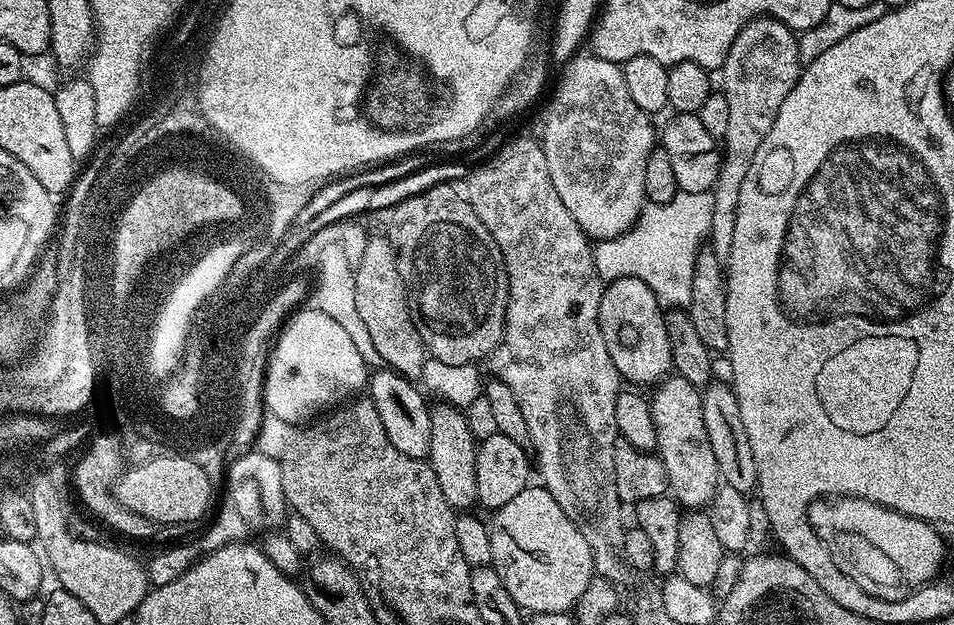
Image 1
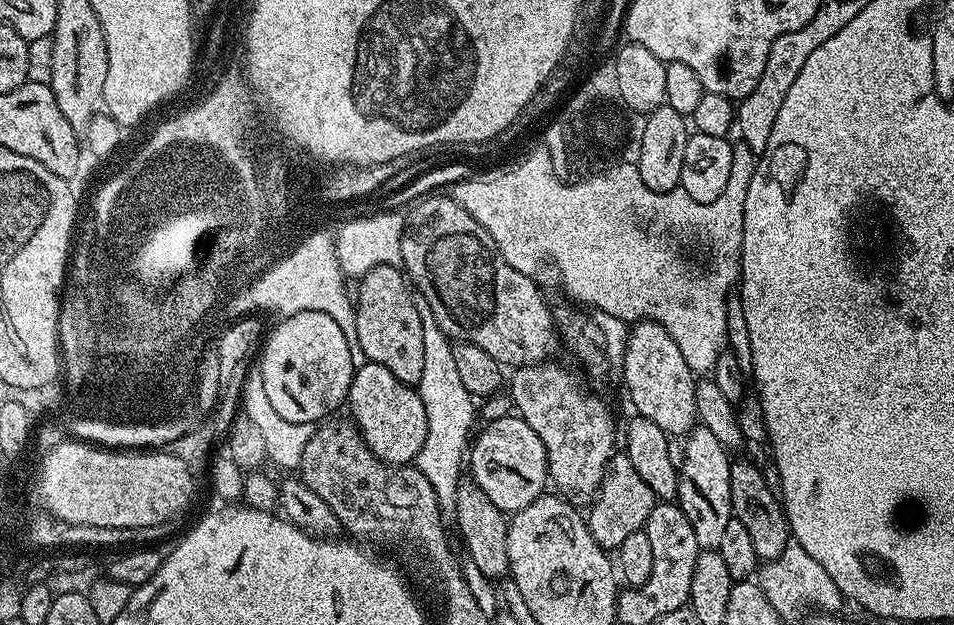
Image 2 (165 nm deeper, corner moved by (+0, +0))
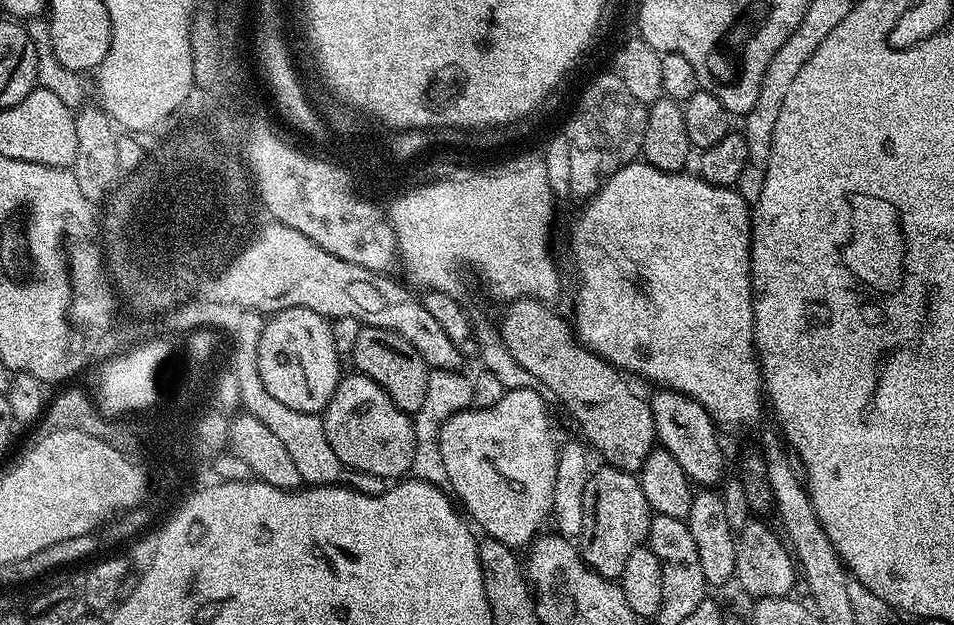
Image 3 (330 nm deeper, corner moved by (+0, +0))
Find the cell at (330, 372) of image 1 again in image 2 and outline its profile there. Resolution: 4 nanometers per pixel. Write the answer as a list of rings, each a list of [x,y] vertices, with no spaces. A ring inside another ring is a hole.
[[[298,312],[283,317],[272,333],[267,333],[263,341],[264,353],[260,356],[258,369],[261,372],[266,395],[286,422],[302,422],[315,425],[325,418],[331,417],[336,407],[343,405],[348,398],[350,382],[354,371],[354,361],[350,358],[350,346],[346,346],[346,334],[338,327],[338,322],[330,318],[330,314],[321,312]]]

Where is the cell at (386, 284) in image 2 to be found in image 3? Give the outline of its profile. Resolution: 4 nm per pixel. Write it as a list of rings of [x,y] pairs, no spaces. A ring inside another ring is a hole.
[[[364,326],[358,334],[350,360],[356,363],[355,371],[369,376],[374,382],[378,382],[378,386],[382,386],[382,390],[386,390],[386,394],[390,394],[394,406],[409,414],[414,414],[420,409],[426,398],[430,369],[422,354],[418,354],[418,350],[414,350],[414,346],[406,342],[406,338],[390,330]]]

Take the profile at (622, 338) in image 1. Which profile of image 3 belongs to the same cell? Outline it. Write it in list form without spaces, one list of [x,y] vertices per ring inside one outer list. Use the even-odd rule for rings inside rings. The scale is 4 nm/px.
[[[656,390],[650,396],[652,413],[654,414],[654,426],[656,427],[656,439],[674,458],[678,458],[678,466],[687,474],[689,481],[696,486],[716,486],[725,479],[724,452],[720,449],[720,440],[716,437],[718,425],[705,408],[694,398],[684,396],[680,392],[671,390]]]

